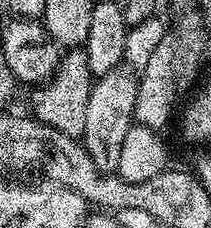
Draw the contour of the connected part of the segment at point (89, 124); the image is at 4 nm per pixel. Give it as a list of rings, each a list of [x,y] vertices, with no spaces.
[[[130,69],[109,71],[97,76],[91,82],[88,93],[87,121],[84,121],[84,133],[81,142],[86,148],[92,165],[106,175],[113,175],[120,165],[120,152],[124,146],[124,136],[128,129],[135,126],[134,110],[138,96],[138,75]]]

